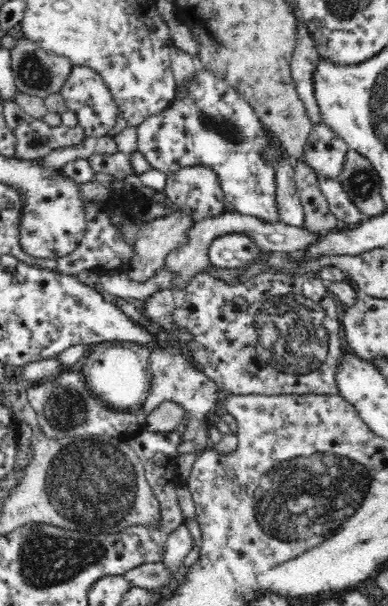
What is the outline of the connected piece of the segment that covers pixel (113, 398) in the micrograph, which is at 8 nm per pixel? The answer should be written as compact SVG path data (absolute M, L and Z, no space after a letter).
M108 341L88 346L86 354L81 376L95 398L101 399L109 408L128 413L143 406L153 388L149 348L137 342Z

